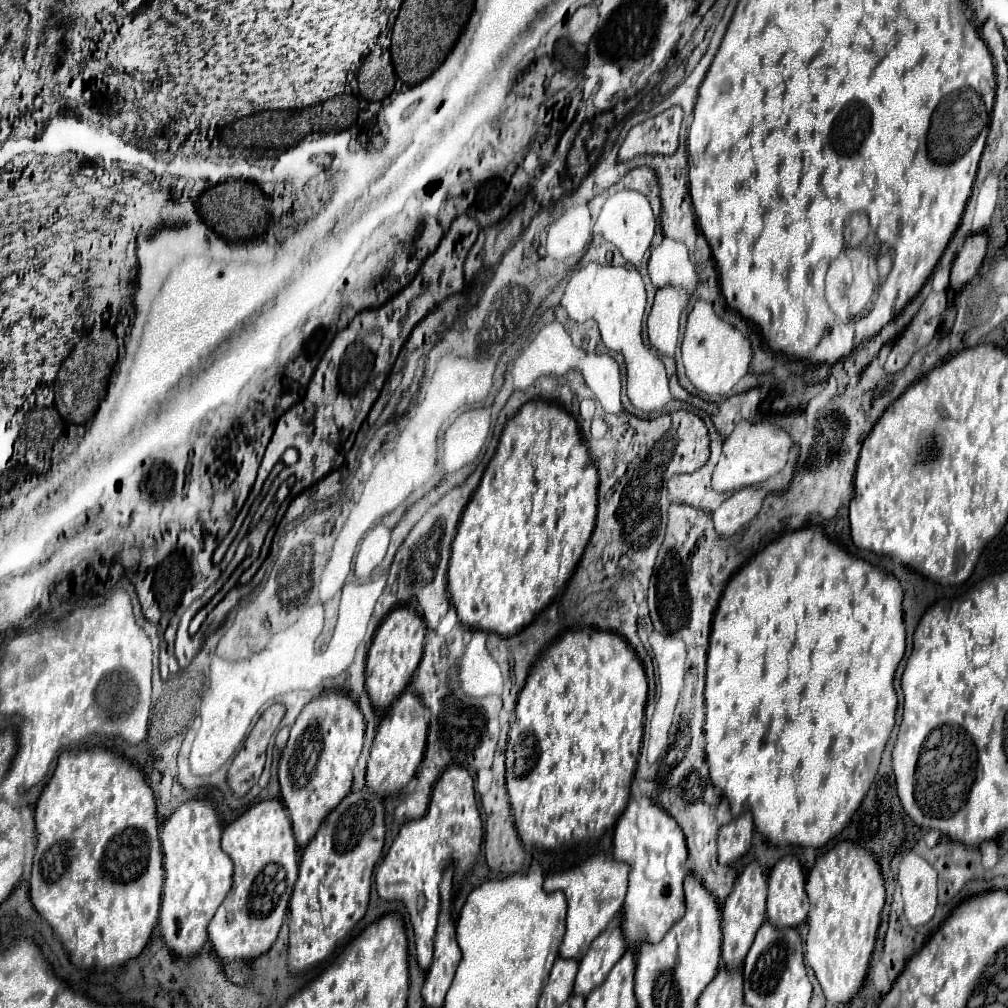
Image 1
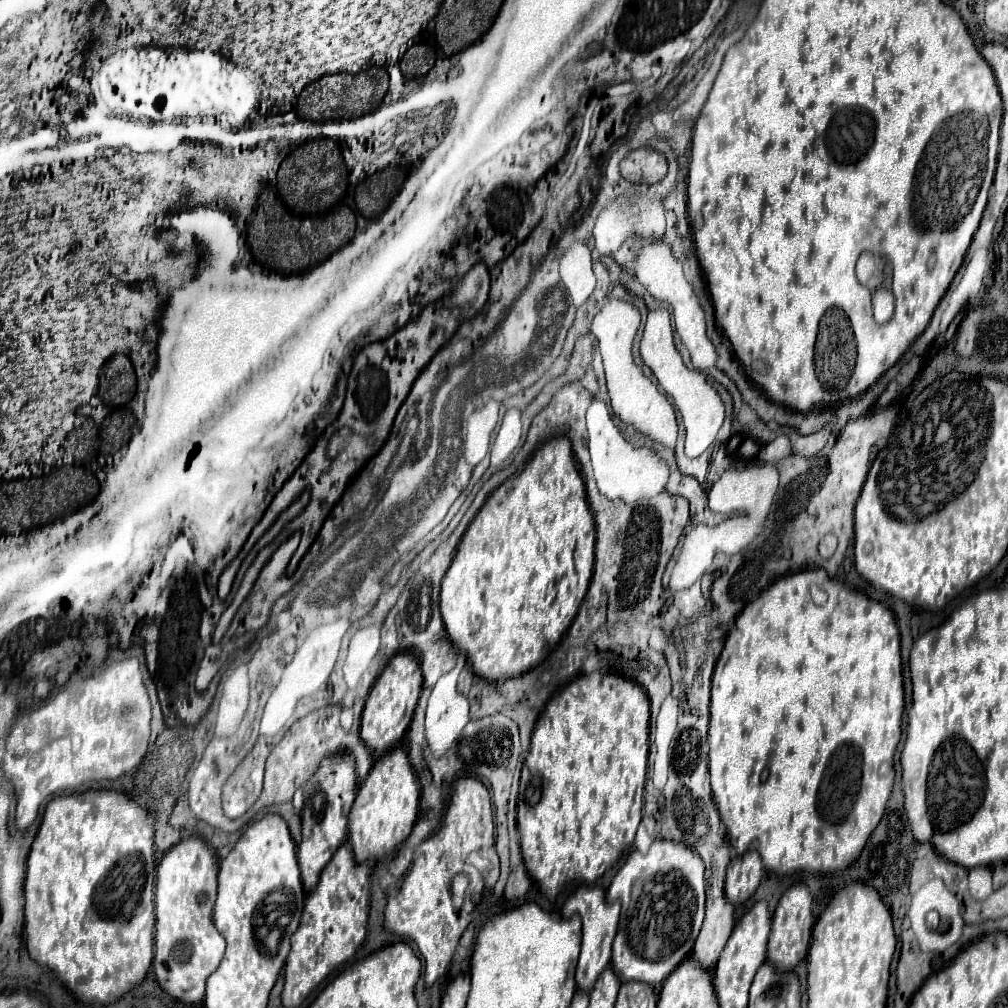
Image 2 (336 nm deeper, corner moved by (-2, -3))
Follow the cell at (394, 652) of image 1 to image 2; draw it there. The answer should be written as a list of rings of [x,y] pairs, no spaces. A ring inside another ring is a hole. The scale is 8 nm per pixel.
[[[413,653],[393,655],[385,665],[385,669],[379,673],[375,685],[371,687],[371,693],[363,709],[361,737],[373,753],[387,753],[403,737],[405,729],[411,723],[415,705],[419,701],[421,687],[423,687],[423,675],[419,669],[419,659]]]

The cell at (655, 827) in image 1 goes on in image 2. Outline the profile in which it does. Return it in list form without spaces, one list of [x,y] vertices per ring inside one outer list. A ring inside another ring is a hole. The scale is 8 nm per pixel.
[[[655,839],[647,853],[629,853],[625,865],[617,871],[609,891],[607,901],[621,901],[621,919],[619,931],[613,941],[611,967],[617,977],[627,981],[643,981],[649,985],[661,983],[693,949],[693,943],[699,935],[703,913],[705,913],[705,865],[703,859],[685,843],[671,839]]]

